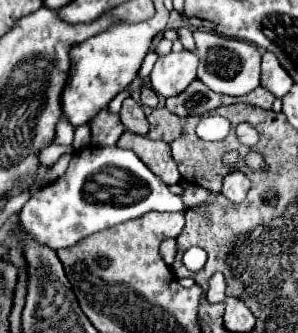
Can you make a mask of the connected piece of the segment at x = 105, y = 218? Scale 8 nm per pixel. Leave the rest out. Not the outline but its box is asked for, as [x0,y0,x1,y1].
[19,147,185,249]

